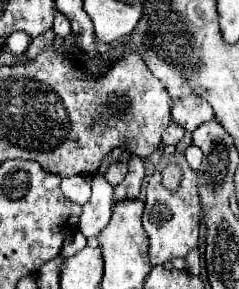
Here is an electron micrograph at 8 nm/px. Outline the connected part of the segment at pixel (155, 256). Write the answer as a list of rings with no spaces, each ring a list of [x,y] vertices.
[[[174,152],[170,156],[172,162],[182,164],[182,186],[178,192],[168,192],[160,184],[160,170],[164,168],[164,162],[156,168],[148,182],[148,198],[146,198],[146,210],[144,210],[144,230],[148,232],[150,238],[150,264],[164,264],[170,258],[176,256],[186,256],[188,250],[192,250],[198,244],[198,226],[200,226],[200,200],[198,200],[198,190],[196,190],[196,172],[186,164],[184,154]]]

